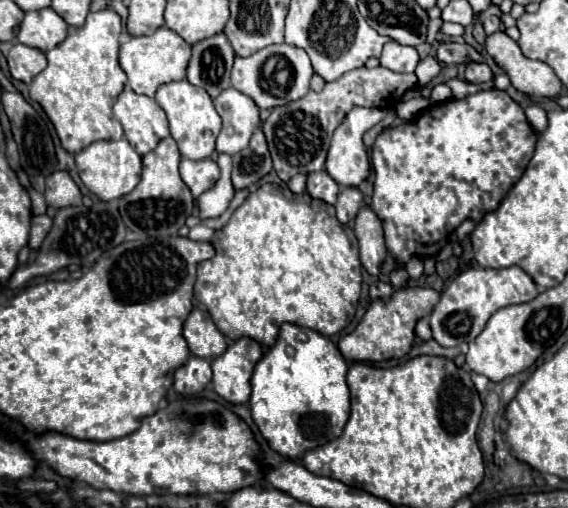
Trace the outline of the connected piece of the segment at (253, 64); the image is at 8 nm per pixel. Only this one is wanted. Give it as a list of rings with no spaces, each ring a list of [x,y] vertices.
[[[281,43],[269,45],[249,57],[235,57],[235,65],[231,71],[231,87],[251,97],[259,109],[273,109],[301,99],[309,91],[311,75],[313,67],[307,53],[299,47]]]

